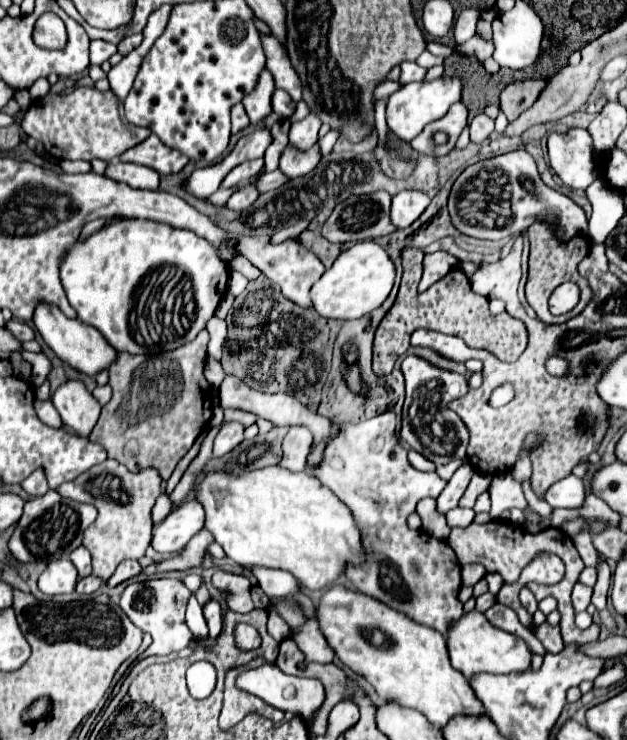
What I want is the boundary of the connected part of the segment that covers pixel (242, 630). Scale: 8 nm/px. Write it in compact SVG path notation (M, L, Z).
M237 624L235 630L233 630L233 636L235 636L235 646L239 650L255 650L261 646L261 636L259 632L249 626L249 624Z

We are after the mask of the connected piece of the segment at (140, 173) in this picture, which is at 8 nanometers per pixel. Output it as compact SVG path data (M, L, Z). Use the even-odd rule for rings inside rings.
M109 162L103 176L111 178L115 182L125 182L131 188L141 188L141 190L157 190L159 188L159 174L153 168L147 168L141 164Z

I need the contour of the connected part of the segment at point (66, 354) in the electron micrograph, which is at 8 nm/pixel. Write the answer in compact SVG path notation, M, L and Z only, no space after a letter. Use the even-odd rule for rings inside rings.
M41 302L35 306L33 312L33 324L39 330L39 334L43 336L43 340L47 342L47 346L69 366L73 366L75 370L87 374L87 376L95 376L97 372L105 370L107 366L111 366L111 362L115 360L117 352L113 350L113 346L97 332L97 328L83 324L81 320L71 320L67 318L57 306Z

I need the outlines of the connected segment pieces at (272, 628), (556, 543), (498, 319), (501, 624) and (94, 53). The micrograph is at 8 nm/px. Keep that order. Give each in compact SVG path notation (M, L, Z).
M269 610L270 619L268 619L267 631L277 641L281 642L283 638L290 635L290 626L282 620L276 610Z
M489 522L489 524L469 524L467 528L453 528L451 534L449 534L449 546L453 548L453 552L457 554L457 560L461 564L469 564L469 562L481 562L487 572L499 572L503 576L505 582L517 582L517 576L519 572L541 552L549 552L549 554L557 554L563 564L565 564L565 576L563 576L563 582L559 584L553 584L553 586L541 586L541 584L529 584L529 590L535 594L537 600L543 600L547 596L553 596L557 600L557 610L561 612L561 636L563 636L563 642L565 646L569 644L585 644L585 642L595 642L599 638L599 626L591 626L587 630L579 630L575 626L575 612L573 612L573 606L571 606L571 590L581 574L581 570L585 568L583 566L583 560L581 556L577 554L573 542L561 534L561 530L557 528L547 528L543 532L539 532L537 536L533 534L525 534L525 532L519 532L517 528L509 528L509 526L499 526L495 522Z
M407 248L403 252L403 278L401 278L397 300L393 308L381 320L377 334L375 334L373 372L377 376L389 374L393 370L395 360L407 352L409 336L417 328L429 328L429 330L459 336L465 340L469 348L489 350L499 360L507 360L507 362L517 360L524 352L528 342L528 333L523 322L513 320L506 312L491 316L489 300L471 290L467 276L459 268L453 268L445 278L433 284L425 294L419 294L417 284L421 280L421 260L423 260L421 250Z
M495 602L495 604L485 612L485 616L487 616L487 620L489 620L493 626L497 626L497 628L509 632L509 634L515 634L515 636L523 638L527 644L529 644L531 638L535 638L535 636L529 634L529 630L519 622L517 614L515 614L511 608L507 608L507 606L499 604L499 602Z
M93 40L91 42L91 64L103 64L117 52L115 44L103 42L103 40Z

